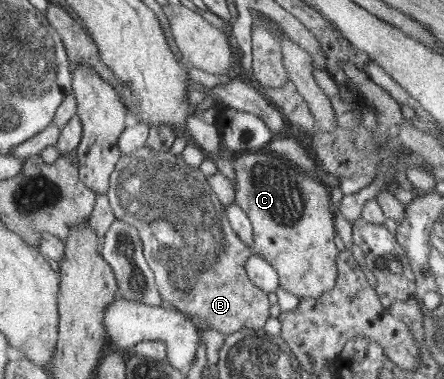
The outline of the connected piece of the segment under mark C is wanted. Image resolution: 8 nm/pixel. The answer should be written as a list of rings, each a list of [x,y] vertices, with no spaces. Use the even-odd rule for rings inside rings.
[[[268,151],[245,152],[232,159],[237,186],[233,199],[247,213],[254,234],[251,251],[262,256],[278,272],[279,286],[302,298],[317,298],[336,285],[336,258],[340,253],[333,239],[336,233],[330,203],[330,188],[303,172],[291,161]]]

